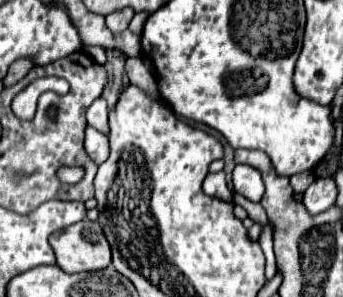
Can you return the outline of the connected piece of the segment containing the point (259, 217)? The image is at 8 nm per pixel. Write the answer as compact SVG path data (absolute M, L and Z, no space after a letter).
M231 189L231 193L233 193L233 199L235 199L235 203L239 203L241 207L245 207L245 211L249 213L249 217L253 219L253 221L257 221L257 223L261 223L261 225L265 225L267 223L267 215L265 215L265 209L259 205L259 203L253 203L253 201L249 201L249 199L245 199L243 195L239 195L239 193L235 193L233 189Z

